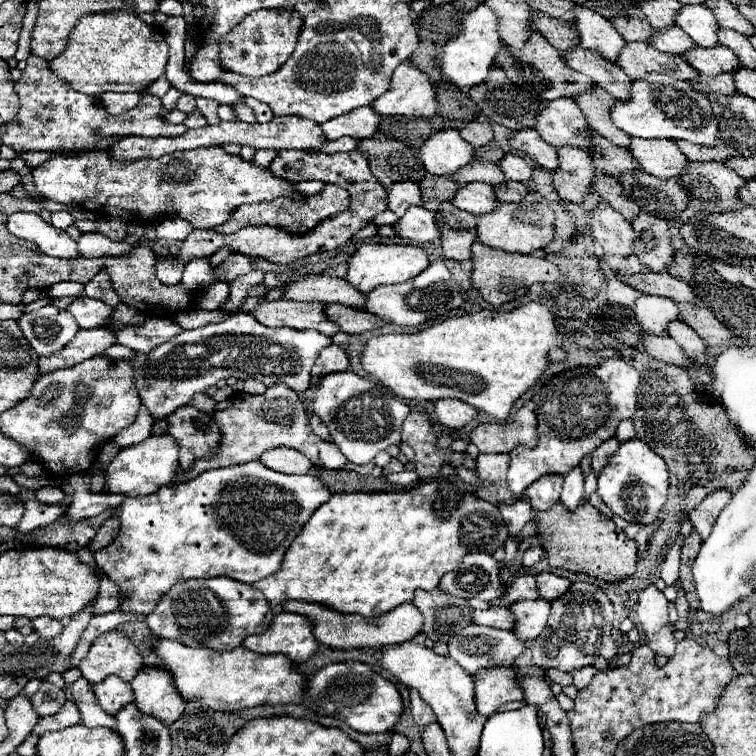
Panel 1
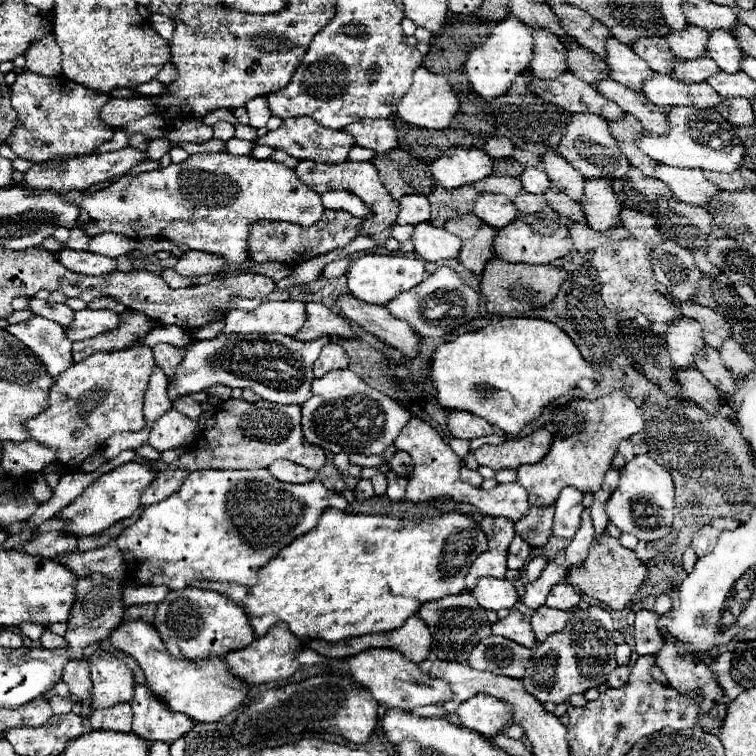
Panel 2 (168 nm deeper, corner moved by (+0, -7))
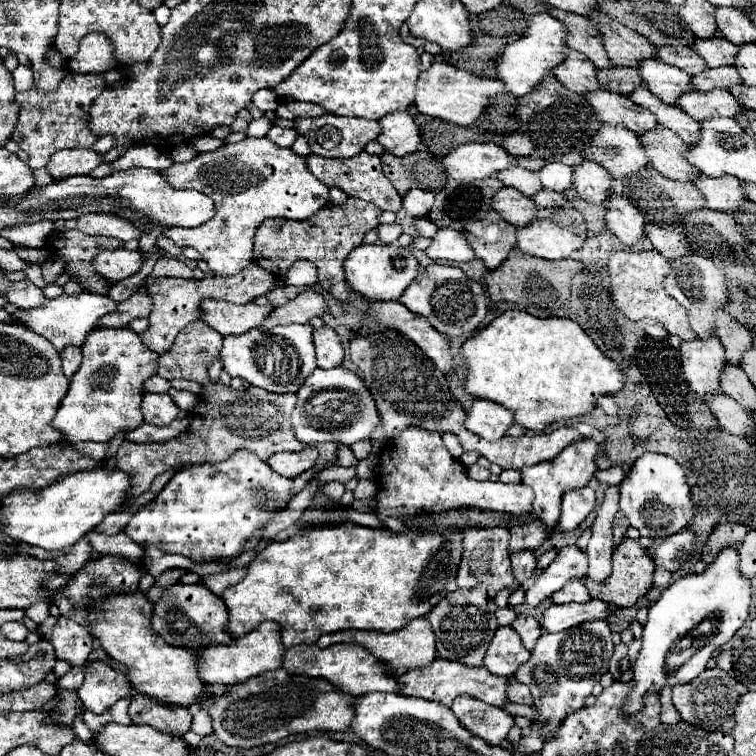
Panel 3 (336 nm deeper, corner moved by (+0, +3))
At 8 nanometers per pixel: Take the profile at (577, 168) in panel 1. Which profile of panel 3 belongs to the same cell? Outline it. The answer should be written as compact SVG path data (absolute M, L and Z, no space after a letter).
M612 195L608 201L606 227L614 233L624 245L634 247L646 237L646 219L640 209L636 209L628 199L620 195Z

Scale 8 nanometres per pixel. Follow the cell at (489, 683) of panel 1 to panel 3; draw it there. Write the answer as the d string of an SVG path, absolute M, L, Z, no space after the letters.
M456 697L450 709L462 727L488 745L502 745L514 725L514 719L504 709L484 705L482 701L470 697Z

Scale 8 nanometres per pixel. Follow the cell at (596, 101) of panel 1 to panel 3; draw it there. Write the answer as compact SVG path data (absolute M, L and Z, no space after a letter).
M660 125L660 129L640 135L640 141L648 153L650 165L664 177L674 181L694 181L700 177L700 171L682 157L682 153L688 151L688 145L670 129Z

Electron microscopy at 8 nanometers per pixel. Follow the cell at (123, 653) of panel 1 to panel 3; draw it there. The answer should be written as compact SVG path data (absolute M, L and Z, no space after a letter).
M92 661L86 665L86 677L78 689L78 697L88 711L100 715L130 693L132 687L128 685L128 677L124 677L124 673L110 669L102 661Z

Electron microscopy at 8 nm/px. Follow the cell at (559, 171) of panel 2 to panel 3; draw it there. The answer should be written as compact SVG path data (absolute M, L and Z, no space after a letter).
M584 161L582 165L574 167L574 189L584 201L602 203L614 193L614 181L602 165Z

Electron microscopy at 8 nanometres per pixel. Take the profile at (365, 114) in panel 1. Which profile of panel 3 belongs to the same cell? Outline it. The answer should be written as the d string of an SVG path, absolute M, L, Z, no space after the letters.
M396 111L388 113L388 117L380 119L380 127L384 133L378 137L378 141L396 157L404 157L408 153L414 153L422 149L422 137L420 127L416 125L414 117L408 111Z

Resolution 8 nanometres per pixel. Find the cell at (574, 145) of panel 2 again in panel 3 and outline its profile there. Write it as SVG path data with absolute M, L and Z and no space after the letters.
M602 125L598 143L590 145L588 159L604 165L612 179L624 179L648 165L646 151L636 133L612 125Z

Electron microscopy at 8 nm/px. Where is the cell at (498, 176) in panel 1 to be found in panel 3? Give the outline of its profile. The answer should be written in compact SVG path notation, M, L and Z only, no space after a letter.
M510 167L510 169L506 169L506 171L496 173L496 177L498 177L504 185L514 187L514 189L518 189L520 193L524 193L524 195L528 195L528 197L532 197L532 195L536 195L538 191L544 189L542 183L540 183L540 179L538 179L538 175L536 175L534 171L522 169L522 167Z

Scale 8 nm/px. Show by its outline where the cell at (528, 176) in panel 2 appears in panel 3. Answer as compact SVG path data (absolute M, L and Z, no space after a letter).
M546 163L542 171L538 171L540 181L546 189L552 191L568 191L572 189L572 167L562 163Z

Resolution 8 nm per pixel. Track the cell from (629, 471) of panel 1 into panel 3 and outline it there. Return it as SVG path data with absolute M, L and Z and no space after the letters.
M644 453L620 485L620 509L630 525L644 531L644 537L664 539L686 529L694 517L694 499L684 469L666 455Z

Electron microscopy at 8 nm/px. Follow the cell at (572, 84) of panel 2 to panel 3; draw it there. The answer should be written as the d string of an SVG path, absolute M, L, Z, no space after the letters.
M596 91L588 93L584 97L598 113L598 117L608 125L622 125L636 135L642 135L646 131L652 131L658 127L656 115L652 115L648 109L636 105L634 101L628 101L628 97L608 91Z

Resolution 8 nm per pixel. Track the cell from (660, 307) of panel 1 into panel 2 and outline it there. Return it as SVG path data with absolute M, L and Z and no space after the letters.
M680 317L666 325L664 333L668 353L674 365L694 367L694 355L702 347L702 329L694 319Z

